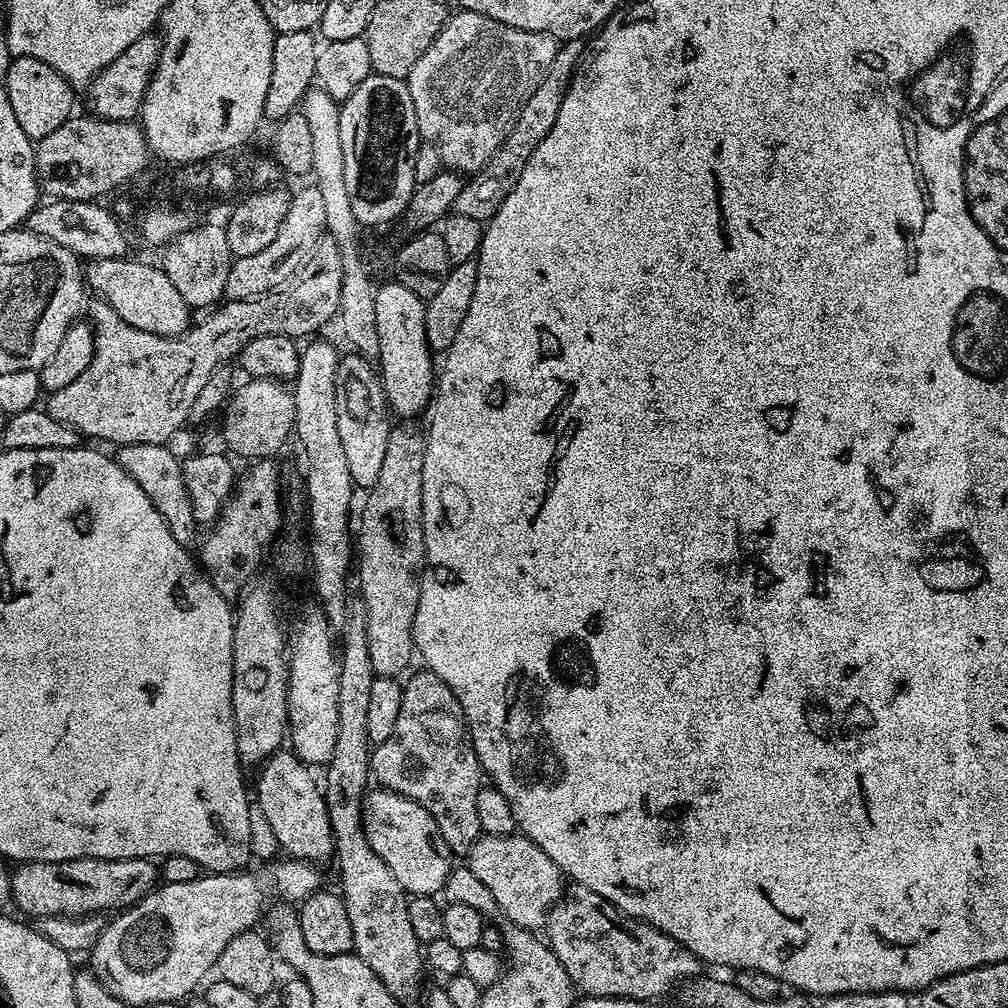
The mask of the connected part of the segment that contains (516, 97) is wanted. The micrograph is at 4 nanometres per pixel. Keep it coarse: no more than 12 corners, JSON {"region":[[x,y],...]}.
{"region":[[456,10],[406,77],[420,135],[475,174],[558,41]]}

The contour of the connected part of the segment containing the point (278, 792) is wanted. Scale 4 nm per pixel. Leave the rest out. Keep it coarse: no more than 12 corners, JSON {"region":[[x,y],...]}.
{"region":[[291,750],[259,765],[255,803],[279,851],[331,861],[330,814]]}

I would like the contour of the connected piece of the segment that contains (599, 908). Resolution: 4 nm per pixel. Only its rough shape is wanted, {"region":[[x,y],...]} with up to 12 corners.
{"region":[[577,887],[546,943],[584,996],[652,1002],[701,960]]}

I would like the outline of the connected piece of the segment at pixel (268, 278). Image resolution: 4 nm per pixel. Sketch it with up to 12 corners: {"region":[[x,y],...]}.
{"region":[[292,192],[278,234],[237,256],[224,296],[271,292],[326,234],[322,193]]}

